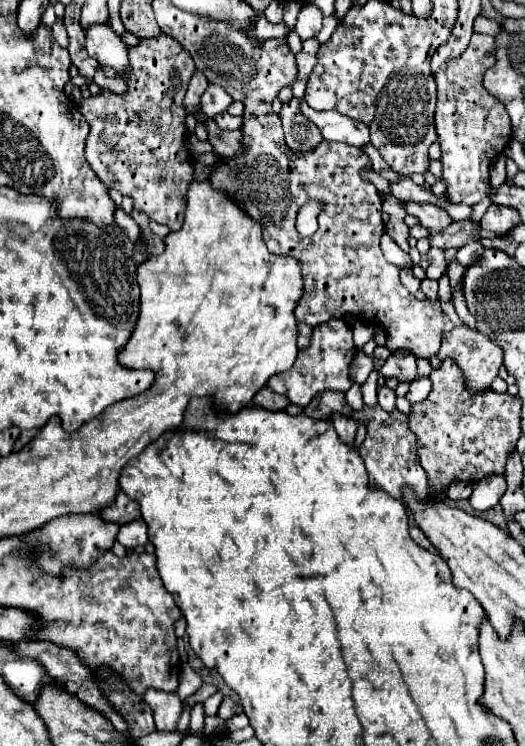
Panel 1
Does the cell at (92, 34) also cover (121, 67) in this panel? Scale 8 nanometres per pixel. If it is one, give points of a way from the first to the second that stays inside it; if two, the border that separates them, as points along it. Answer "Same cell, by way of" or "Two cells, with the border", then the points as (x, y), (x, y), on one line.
Same cell, by way of (108, 47)

